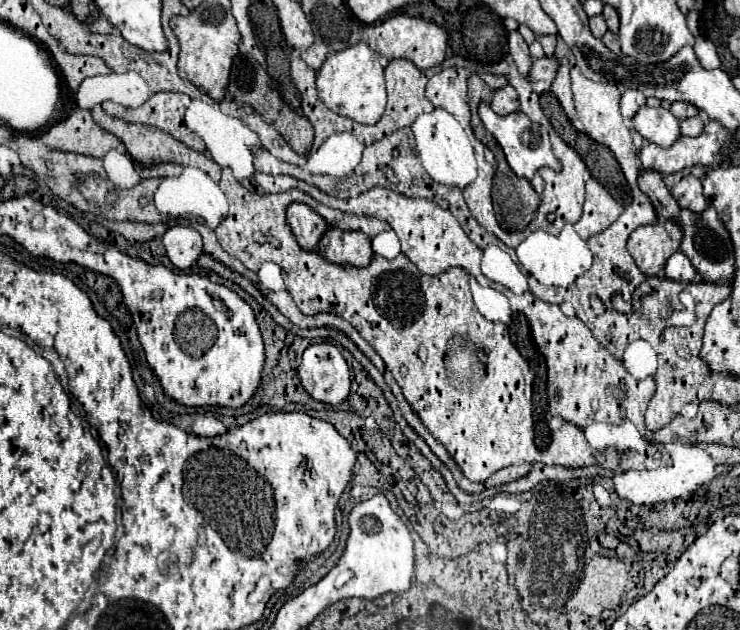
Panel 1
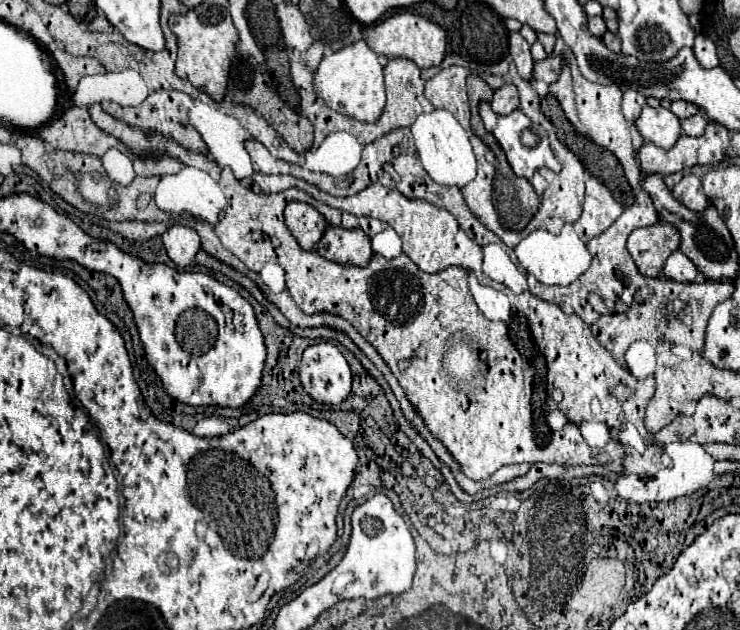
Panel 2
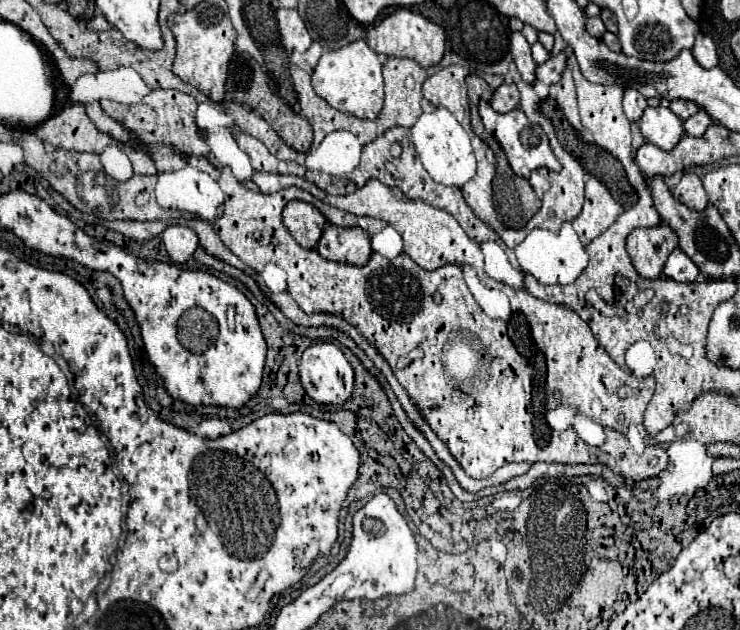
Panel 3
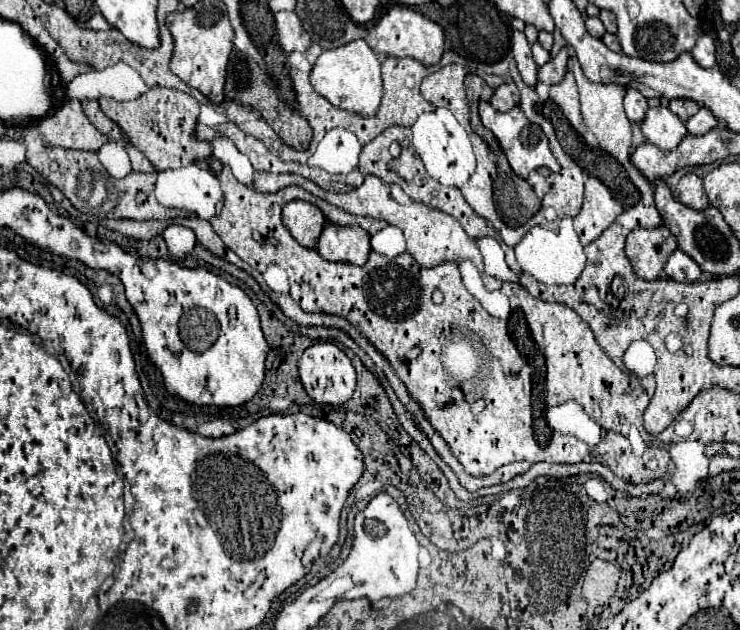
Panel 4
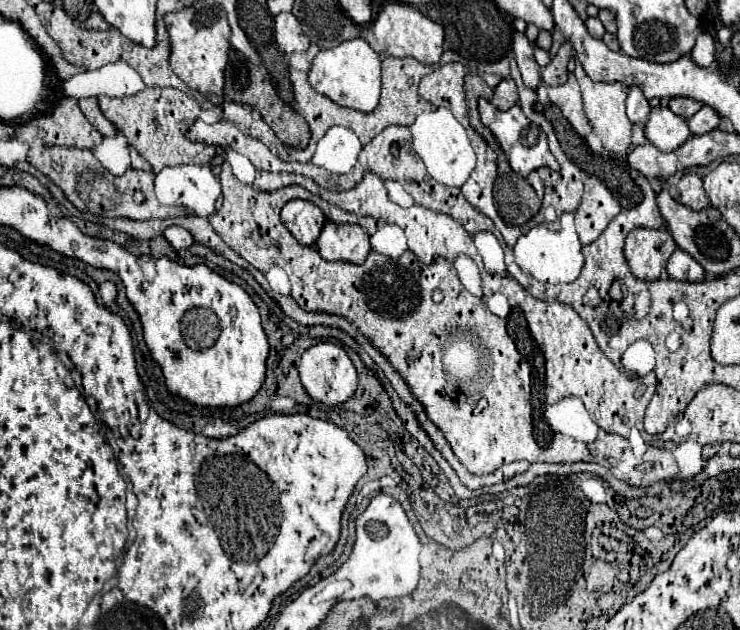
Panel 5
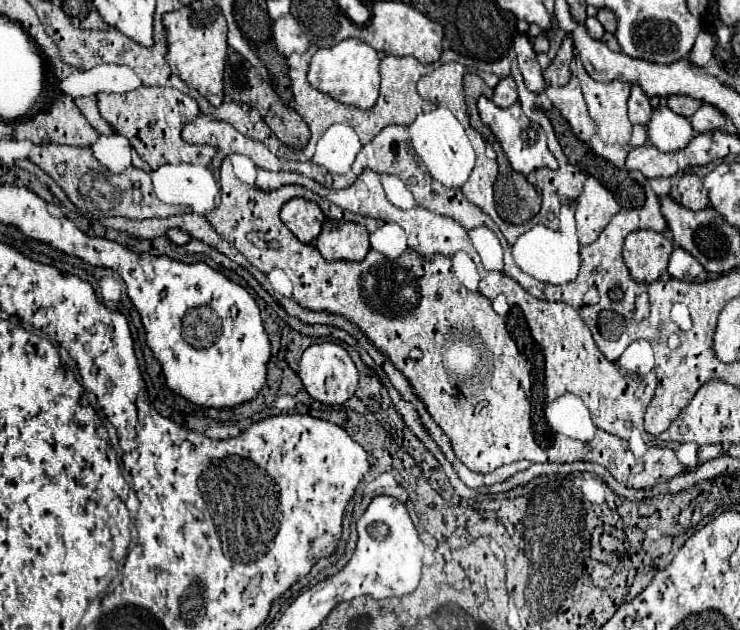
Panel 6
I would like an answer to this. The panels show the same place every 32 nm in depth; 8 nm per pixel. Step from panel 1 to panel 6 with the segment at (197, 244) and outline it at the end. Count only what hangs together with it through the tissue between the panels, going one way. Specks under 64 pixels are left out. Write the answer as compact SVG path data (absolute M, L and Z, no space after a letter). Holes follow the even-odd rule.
M170 228L170 230L166 232L166 236L168 236L168 240L170 240L172 244L176 244L176 246L184 246L184 244L190 242L190 234L184 232L184 230L180 230L180 228Z

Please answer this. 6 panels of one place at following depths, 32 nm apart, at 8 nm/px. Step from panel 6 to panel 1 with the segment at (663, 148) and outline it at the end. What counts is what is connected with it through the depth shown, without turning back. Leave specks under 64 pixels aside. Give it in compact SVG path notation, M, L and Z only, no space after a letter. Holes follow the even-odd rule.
M642 106L632 118L634 130L638 130L644 140L654 142L658 146L670 146L680 136L678 124L678 118L662 106Z

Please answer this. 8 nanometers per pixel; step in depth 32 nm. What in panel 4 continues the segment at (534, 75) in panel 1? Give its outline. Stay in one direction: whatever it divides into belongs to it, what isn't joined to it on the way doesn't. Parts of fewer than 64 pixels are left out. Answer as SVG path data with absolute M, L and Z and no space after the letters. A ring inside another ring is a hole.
M562 48L554 58L550 58L544 66L538 68L538 80L544 84L558 84L564 78L568 62L568 50Z

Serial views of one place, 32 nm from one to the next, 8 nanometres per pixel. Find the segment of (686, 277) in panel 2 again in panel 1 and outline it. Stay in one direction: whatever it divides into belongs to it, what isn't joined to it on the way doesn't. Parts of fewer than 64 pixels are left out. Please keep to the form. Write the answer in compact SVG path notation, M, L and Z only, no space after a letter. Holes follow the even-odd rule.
M680 250L668 258L668 262L664 266L664 274L666 274L666 278L676 280L676 282L692 282L696 278L694 266Z

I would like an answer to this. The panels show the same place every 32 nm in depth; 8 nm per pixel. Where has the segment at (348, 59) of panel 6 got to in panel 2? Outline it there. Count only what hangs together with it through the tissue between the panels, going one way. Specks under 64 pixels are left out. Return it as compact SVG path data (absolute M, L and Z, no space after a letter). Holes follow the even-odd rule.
M358 40L352 46L346 46L338 52L328 52L320 62L320 68L314 74L316 94L338 114L356 118L360 122L376 122L386 106L384 76L378 54L368 48L364 40Z

